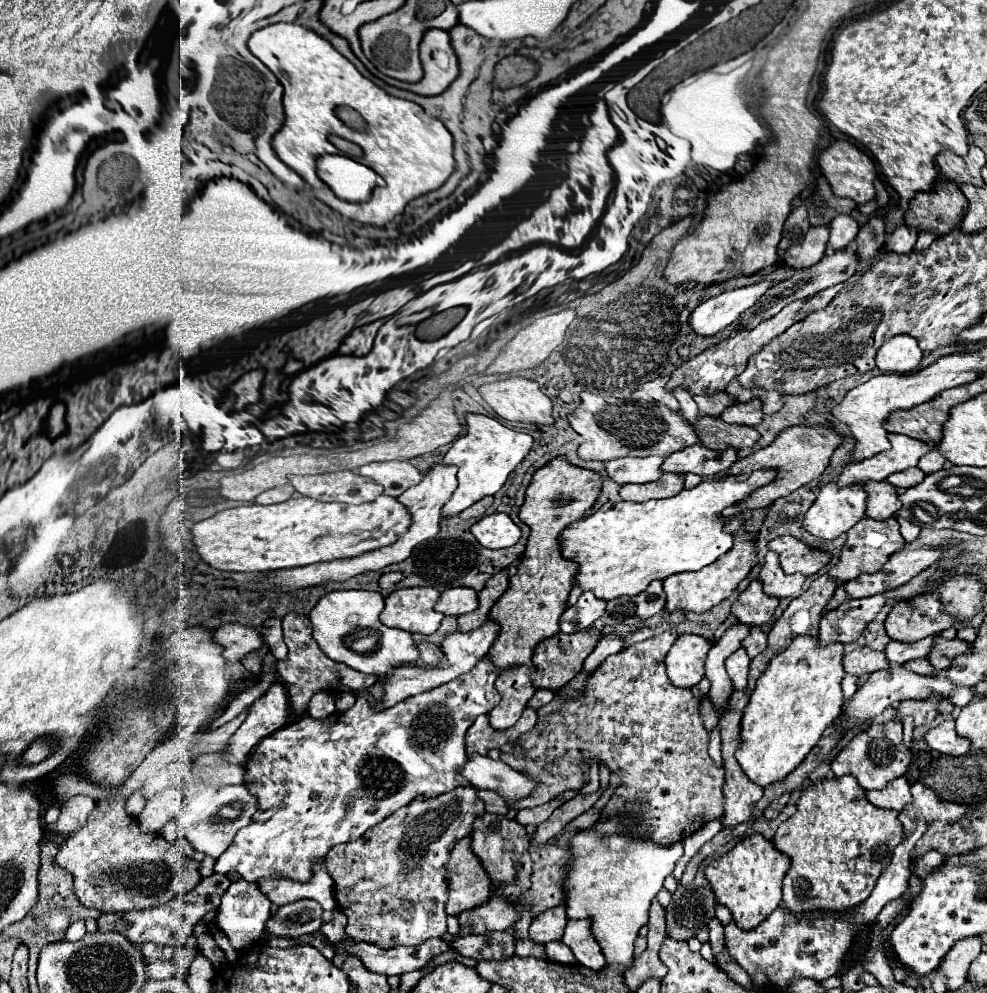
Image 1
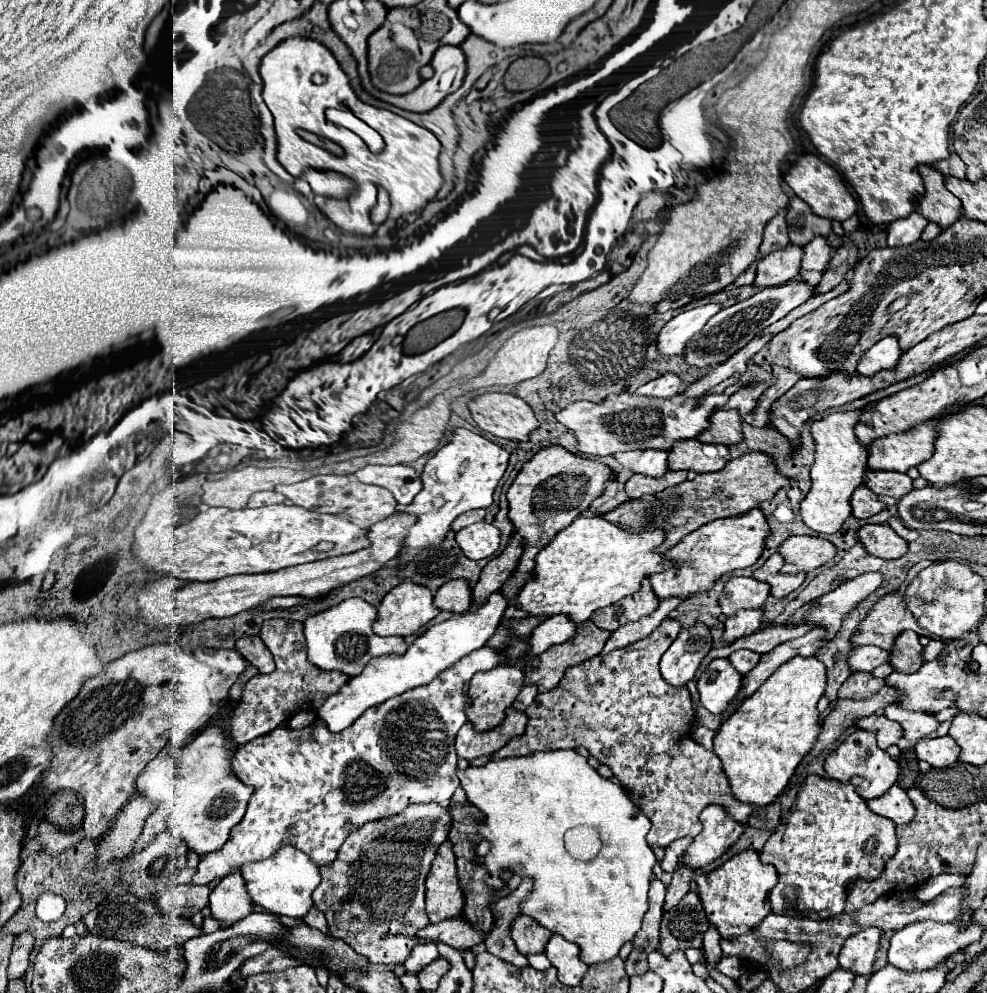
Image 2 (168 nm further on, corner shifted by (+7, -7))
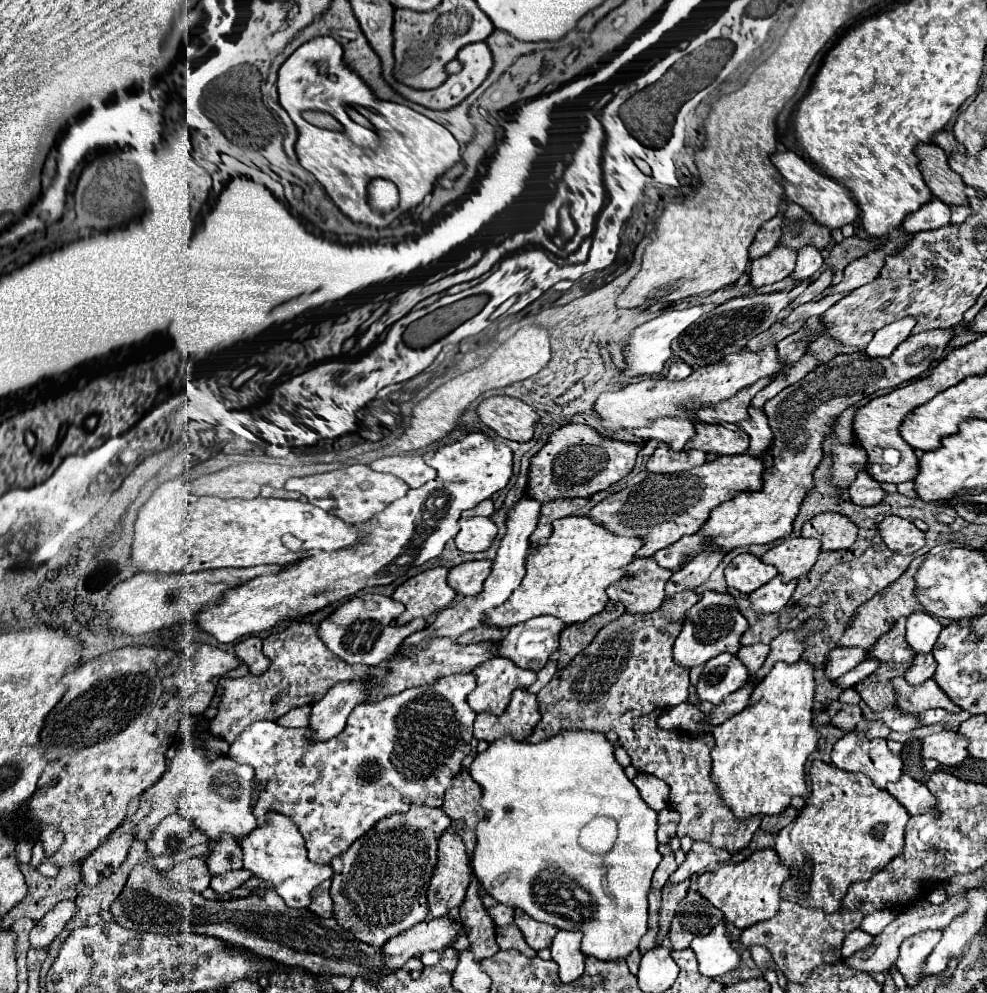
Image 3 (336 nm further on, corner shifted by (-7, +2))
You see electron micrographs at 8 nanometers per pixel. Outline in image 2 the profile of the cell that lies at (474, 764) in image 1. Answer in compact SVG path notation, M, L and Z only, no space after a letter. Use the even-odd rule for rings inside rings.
M574 750L536 752L522 758L490 760L482 768L458 770L458 778L468 800L484 814L480 834L492 844L486 854L488 868L510 868L520 876L530 876L534 888L526 902L522 902L522 914L532 916L544 928L564 936L580 946L580 958L592 966L602 964L618 956L624 942L630 942L642 928L642 918L648 910L648 890L654 876L656 854L646 842L650 820L628 798L622 786L602 778L588 762ZM578 824L594 826L600 832L602 848L590 862L576 862L564 846L564 834Z

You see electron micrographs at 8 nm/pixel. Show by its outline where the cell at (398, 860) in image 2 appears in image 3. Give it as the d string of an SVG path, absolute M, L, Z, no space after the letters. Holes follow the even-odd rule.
M412 805L408 813L396 813L380 821L380 825L372 829L372 833L366 833L364 837L360 837L360 841L354 841L352 847L344 851L344 855L336 857L336 861L332 861L334 877L330 897L334 901L334 919L338 921L338 925L354 933L358 941L380 949L380 945L384 945L388 937L396 937L396 933L402 933L414 927L416 923L424 921L428 915L426 889L438 857L436 843L448 825L450 819L442 809Z

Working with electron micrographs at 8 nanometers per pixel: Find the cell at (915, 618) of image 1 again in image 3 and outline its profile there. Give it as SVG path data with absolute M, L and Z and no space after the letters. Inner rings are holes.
M916 557L912 561L912 565L906 569L904 577L896 579L892 585L888 585L888 589L882 589L880 593L876 593L876 597L868 599L864 605L860 605L852 617L852 623L850 627L844 631L844 635L838 639L838 645L840 647L862 647L862 649L870 649L874 643L876 643L876 637L880 637L882 633L886 633L888 629L892 629L892 625L900 619L900 617L908 617L908 613L914 613L914 611L920 611L924 609L920 605L920 601L916 599L914 595L914 587L916 587L916 581L914 581L914 575L918 571L918 567L922 565L924 557Z

